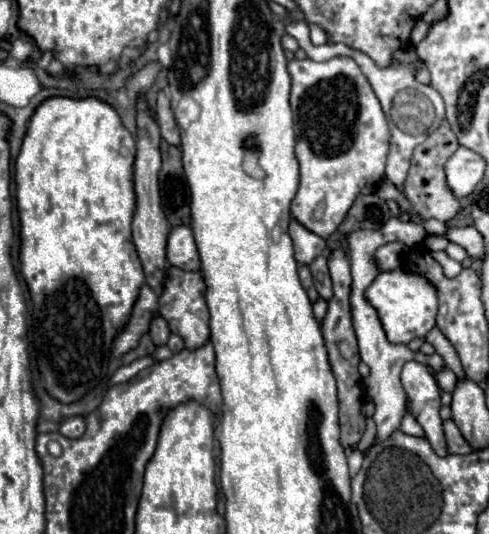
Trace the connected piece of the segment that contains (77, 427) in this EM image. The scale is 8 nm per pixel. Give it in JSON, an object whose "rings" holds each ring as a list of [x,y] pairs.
{"rings":[[[75,416],[75,418],[63,420],[61,426],[59,426],[59,432],[67,438],[81,438],[83,432],[85,432],[85,418]]]}

